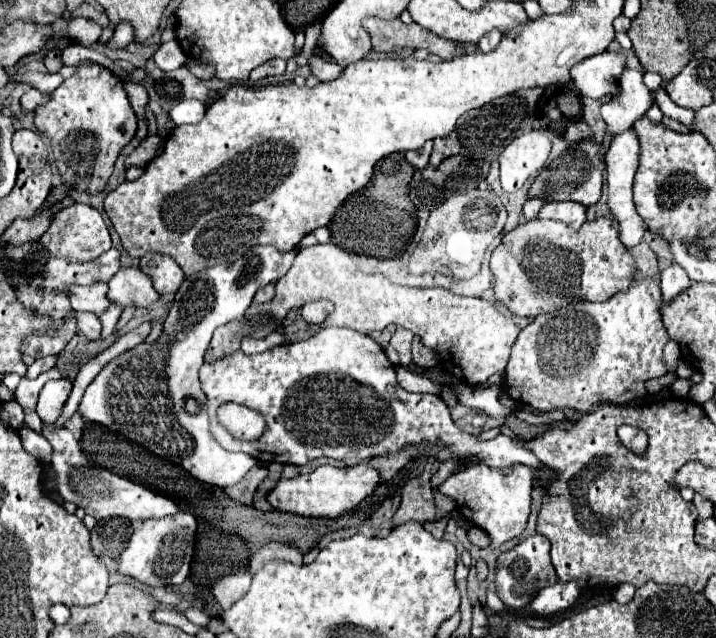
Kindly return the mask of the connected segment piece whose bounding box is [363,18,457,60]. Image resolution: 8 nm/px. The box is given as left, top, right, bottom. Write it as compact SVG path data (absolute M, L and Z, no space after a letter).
M371 18L371 22L363 22L365 30L369 32L373 40L375 52L397 52L403 48L425 48L435 56L441 56L443 60L453 58L457 52L457 44L453 40L445 40L419 24L401 24L399 18L393 20L381 20Z

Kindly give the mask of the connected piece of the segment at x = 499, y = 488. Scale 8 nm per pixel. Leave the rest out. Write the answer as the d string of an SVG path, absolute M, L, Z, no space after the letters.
M479 462L449 476L437 490L443 492L445 496L451 496L457 502L461 514L487 532L487 536L491 538L491 548L499 548L507 540L517 538L527 528L531 488L533 488L533 472L529 466L515 464L509 472L505 472L489 468L487 464Z

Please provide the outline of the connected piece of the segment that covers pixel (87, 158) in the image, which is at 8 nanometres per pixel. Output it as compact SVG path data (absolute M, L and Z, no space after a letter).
M99 64L81 66L67 78L45 106L35 110L35 126L49 138L53 164L63 184L85 194L105 190L121 150L137 132L137 118L123 90L123 82Z

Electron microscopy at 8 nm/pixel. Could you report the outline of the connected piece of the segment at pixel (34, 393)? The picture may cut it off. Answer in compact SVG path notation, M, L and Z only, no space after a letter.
M51 368L49 372L41 374L37 380L29 380L29 378L21 378L17 390L15 390L15 401L17 401L24 410L35 410L39 396L39 390L43 388L43 384L47 380L55 380L55 378L67 378L69 372L61 372L59 368Z

